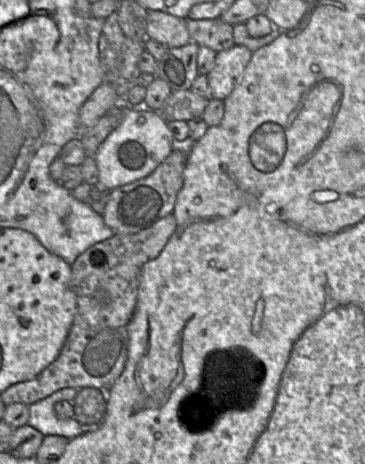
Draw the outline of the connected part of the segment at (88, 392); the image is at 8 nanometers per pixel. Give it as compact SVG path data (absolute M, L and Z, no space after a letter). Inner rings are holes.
M95 387L78 389L72 402L74 419L83 426L84 432L101 425L107 411L107 394Z

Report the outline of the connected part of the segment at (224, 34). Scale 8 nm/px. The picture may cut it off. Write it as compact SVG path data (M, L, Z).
M185 18L191 41L199 46L207 46L216 52L229 49L235 44L233 25L214 19Z

